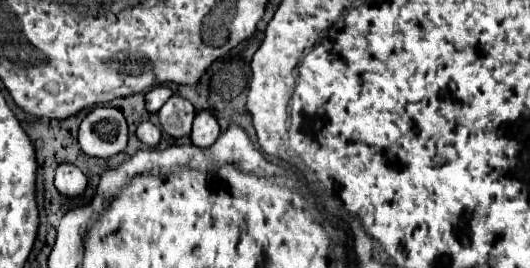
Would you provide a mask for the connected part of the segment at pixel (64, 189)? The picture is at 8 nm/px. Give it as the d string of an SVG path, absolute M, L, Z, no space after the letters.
M59 164L55 172L55 186L63 196L81 196L87 186L85 174L73 164Z

